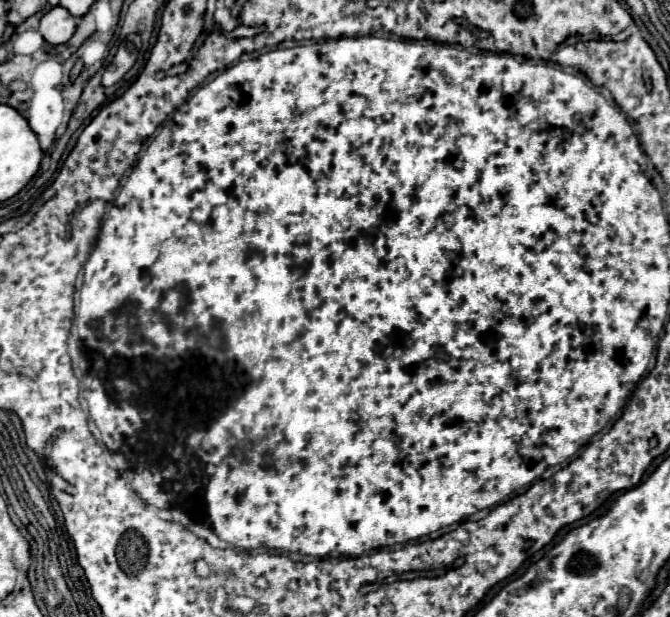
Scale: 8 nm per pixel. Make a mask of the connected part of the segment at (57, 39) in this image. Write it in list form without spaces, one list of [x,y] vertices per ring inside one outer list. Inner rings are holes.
[[[64,7],[50,9],[40,21],[40,35],[50,45],[68,43],[74,31],[76,31],[76,17],[72,17]]]

